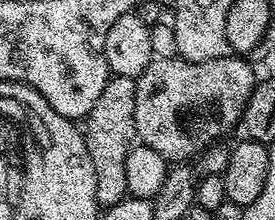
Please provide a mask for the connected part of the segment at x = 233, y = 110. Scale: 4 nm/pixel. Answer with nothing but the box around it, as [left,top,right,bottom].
[134,57,257,165]

